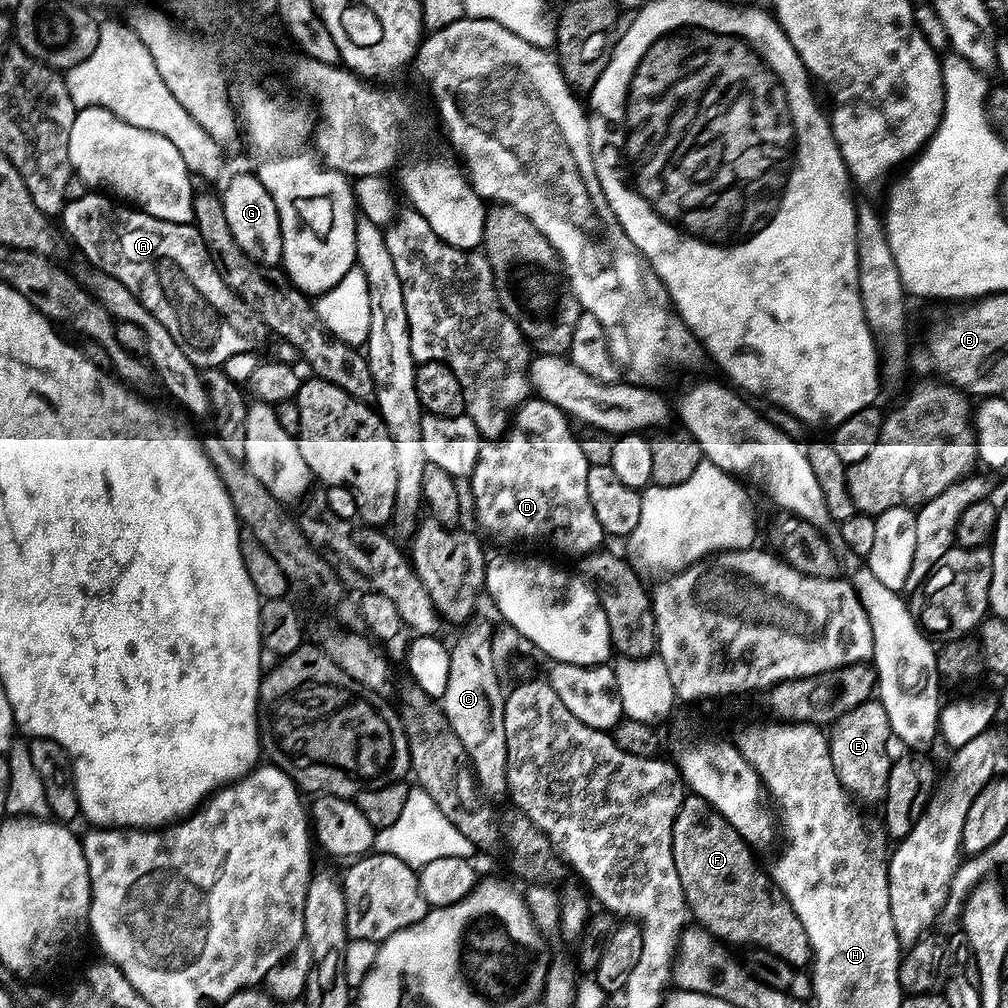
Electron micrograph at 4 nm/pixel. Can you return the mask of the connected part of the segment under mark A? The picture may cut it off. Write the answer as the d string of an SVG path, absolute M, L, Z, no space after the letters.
M96 190L73 195L65 203L58 220L64 223L64 232L76 243L77 250L93 264L91 267L126 286L126 290L136 296L150 315L162 322L162 326L166 326L170 338L182 346L182 354L186 354L186 358L190 358L196 368L203 370L221 367L234 354L255 353L258 349L256 347L264 339L269 339L268 328L260 317L249 310L246 302L242 302L242 298L238 298L230 286L226 286L195 223L179 224L159 220L141 212L139 207L117 202L111 195Z

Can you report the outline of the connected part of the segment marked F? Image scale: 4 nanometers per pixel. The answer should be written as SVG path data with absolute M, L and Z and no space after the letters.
M688 794L680 803L672 827L672 853L674 866L678 870L678 882L682 882L684 900L688 903L691 919L699 927L711 932L721 942L729 945L748 944L749 949L768 951L770 955L776 955L793 966L809 963L810 949L806 930L802 930L798 914L794 914L788 899L772 883L769 873L765 869L763 872L756 868L753 849L738 834L738 830L734 830L732 823L715 808L711 808L702 797Z

